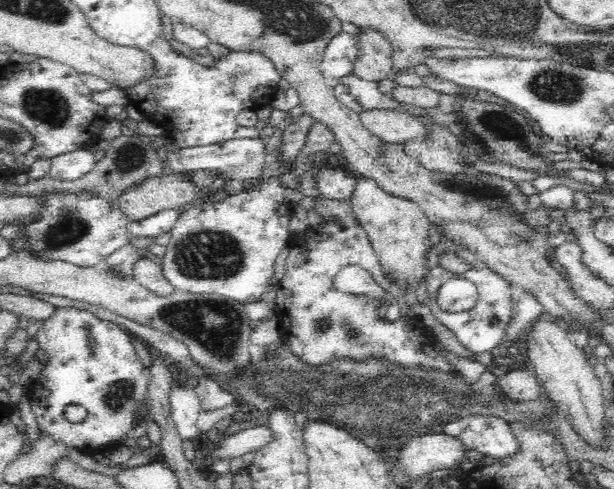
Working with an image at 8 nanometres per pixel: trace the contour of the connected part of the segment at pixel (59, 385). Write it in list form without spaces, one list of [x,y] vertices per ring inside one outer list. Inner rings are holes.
[[[65,307],[57,308],[56,312],[43,322],[35,338],[50,357],[39,378],[32,383],[34,391],[30,396],[32,414],[36,416],[39,430],[58,445],[72,447],[91,456],[95,451],[110,446],[122,446],[122,442],[132,436],[138,424],[138,412],[147,399],[149,390],[149,374],[134,350],[128,331],[112,321],[102,320],[88,310]],[[68,406],[83,406],[87,412],[86,418],[80,422],[70,422],[64,414]]]

